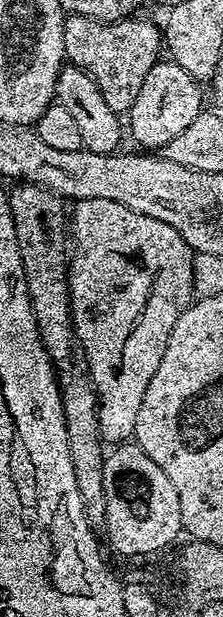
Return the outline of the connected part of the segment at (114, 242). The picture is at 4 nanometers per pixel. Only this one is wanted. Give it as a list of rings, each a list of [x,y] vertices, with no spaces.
[[[83,199],[76,202],[71,209],[71,256],[69,262],[69,307],[73,315],[73,331],[79,335],[79,349],[85,352],[84,360],[87,362],[87,372],[89,378],[92,379],[93,385],[97,388],[97,410],[99,411],[99,427],[101,428],[101,436],[109,443],[125,443],[133,437],[135,431],[135,419],[139,419],[139,407],[143,407],[143,395],[147,395],[147,383],[151,383],[151,375],[155,375],[155,371],[159,368],[159,362],[163,360],[163,351],[167,351],[167,339],[171,339],[171,331],[175,327],[175,323],[179,319],[179,315],[184,309],[188,309],[195,300],[193,292],[193,254],[194,250],[189,248],[189,244],[179,235],[179,231],[175,231],[175,227],[171,227],[167,223],[163,223],[159,219],[151,219],[147,215],[139,215],[139,211],[131,211],[131,207],[123,207],[123,203],[111,203],[111,199]]]

